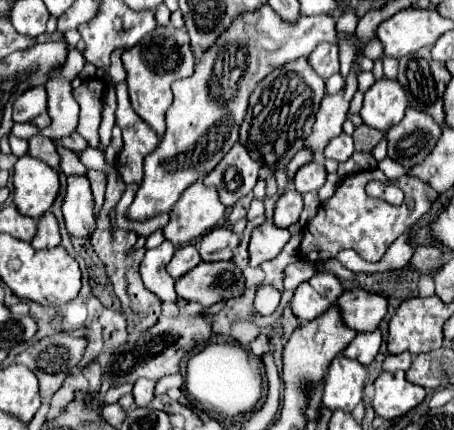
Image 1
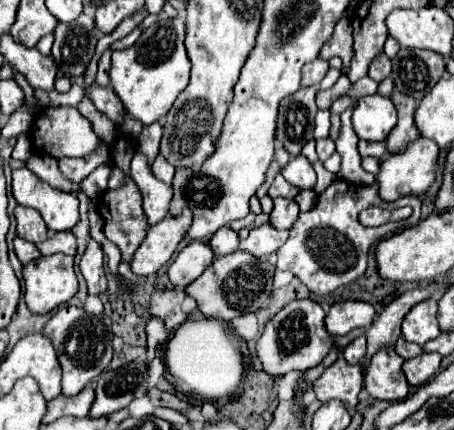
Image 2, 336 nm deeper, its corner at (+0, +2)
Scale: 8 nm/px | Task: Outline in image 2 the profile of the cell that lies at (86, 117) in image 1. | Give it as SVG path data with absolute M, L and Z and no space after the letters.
M64 106L64 108L44 108L36 118L34 118L34 144L42 146L46 154L54 158L84 158L96 152L100 146L110 148L110 142L104 142L92 128L90 120L86 120L76 108Z

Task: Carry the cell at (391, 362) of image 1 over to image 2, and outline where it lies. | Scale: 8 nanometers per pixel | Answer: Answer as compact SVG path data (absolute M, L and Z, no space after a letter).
M398 338L398 342L396 342L396 354L398 356L402 356L404 360L408 360L408 358L414 358L414 356L420 356L422 354L422 348L420 346L416 346L414 342L406 342L404 338Z

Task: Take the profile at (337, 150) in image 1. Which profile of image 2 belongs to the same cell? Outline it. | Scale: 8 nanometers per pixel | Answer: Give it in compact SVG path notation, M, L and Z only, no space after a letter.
M322 138L322 140L316 140L316 152L318 152L318 158L320 162L324 162L326 158L330 158L334 154L336 146L334 146L334 140L330 138Z

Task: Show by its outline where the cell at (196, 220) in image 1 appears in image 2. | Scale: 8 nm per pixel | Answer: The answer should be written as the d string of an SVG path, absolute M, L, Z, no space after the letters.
M188 208L180 216L168 216L152 226L130 262L132 272L140 276L154 276L172 258L190 226L192 212Z

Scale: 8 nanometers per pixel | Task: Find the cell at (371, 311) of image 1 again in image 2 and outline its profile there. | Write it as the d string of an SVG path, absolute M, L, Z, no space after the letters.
M346 300L336 302L330 306L330 312L326 314L326 330L332 336L348 334L356 328L368 329L374 320L374 306L360 300Z

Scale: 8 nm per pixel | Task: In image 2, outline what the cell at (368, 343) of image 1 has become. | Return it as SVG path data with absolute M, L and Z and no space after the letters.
M360 334L356 340L352 340L346 348L344 348L344 358L348 364L360 364L360 360L366 354L366 336Z

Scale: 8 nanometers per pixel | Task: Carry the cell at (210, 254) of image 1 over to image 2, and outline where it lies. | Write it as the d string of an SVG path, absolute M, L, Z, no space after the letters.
M224 226L224 228L220 228L220 230L216 230L212 234L208 246L212 248L214 256L226 256L226 254L238 250L238 242L240 242L238 240L238 234L232 228Z

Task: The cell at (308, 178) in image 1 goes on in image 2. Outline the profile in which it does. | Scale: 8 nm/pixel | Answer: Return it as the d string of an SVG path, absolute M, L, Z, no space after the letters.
M302 154L296 156L296 158L292 158L292 160L284 166L282 176L284 176L290 184L294 184L296 188L300 188L300 190L312 188L312 186L316 184L316 172L314 172L312 164L308 162L308 158L302 156Z

